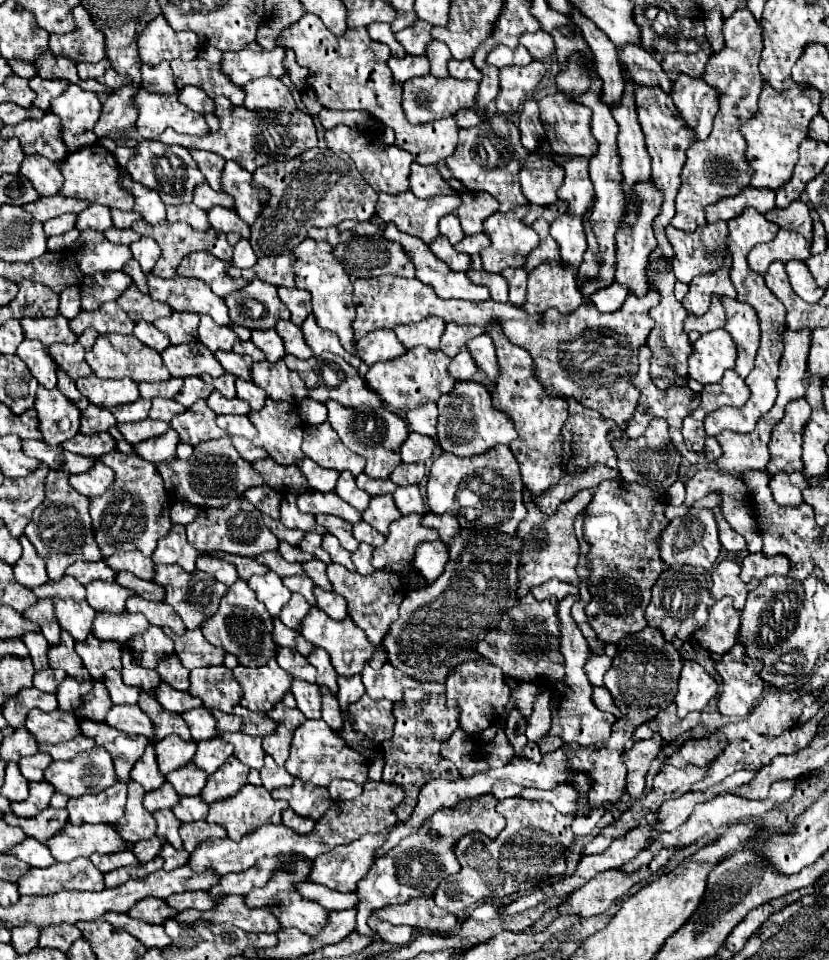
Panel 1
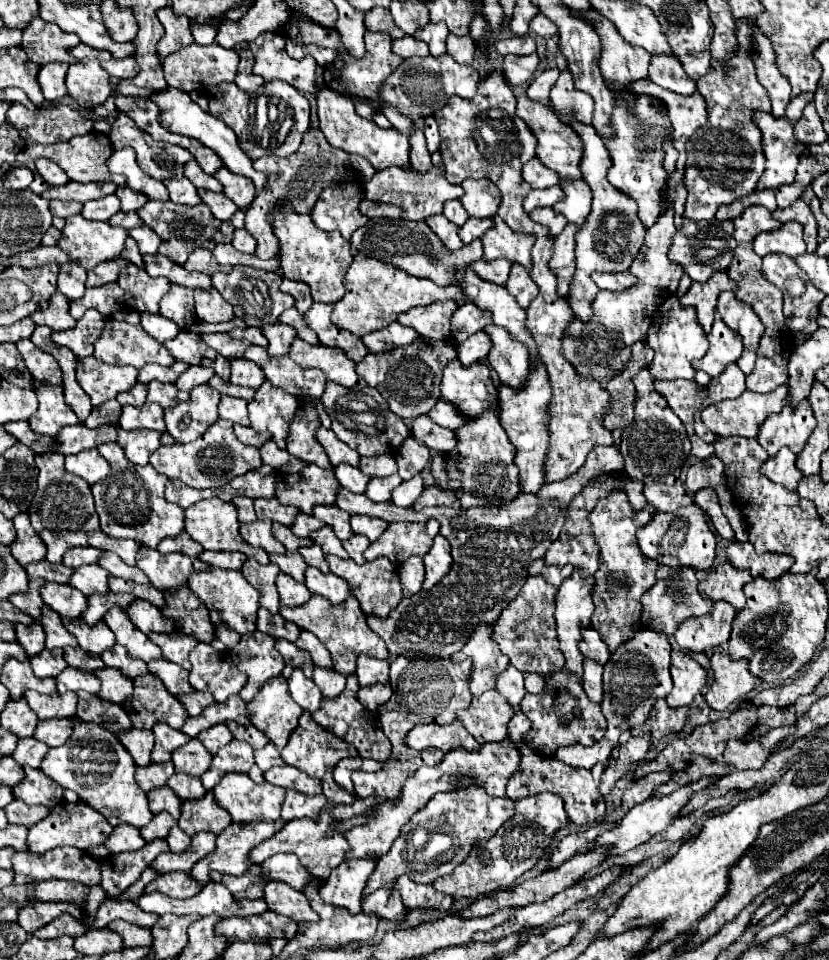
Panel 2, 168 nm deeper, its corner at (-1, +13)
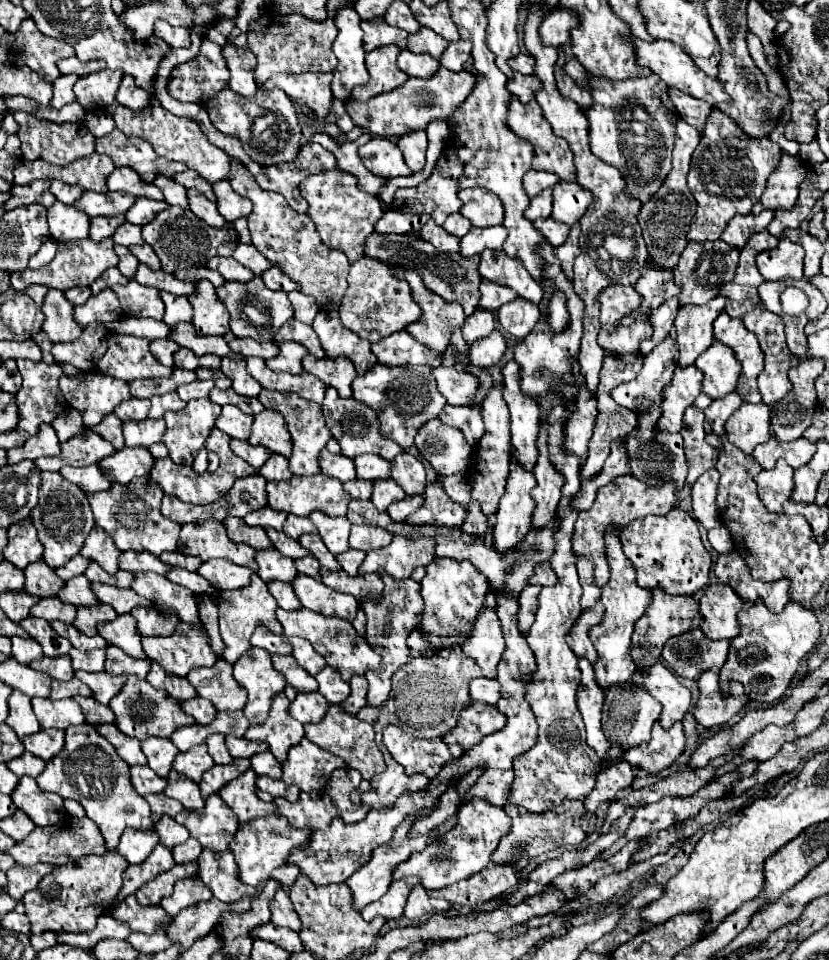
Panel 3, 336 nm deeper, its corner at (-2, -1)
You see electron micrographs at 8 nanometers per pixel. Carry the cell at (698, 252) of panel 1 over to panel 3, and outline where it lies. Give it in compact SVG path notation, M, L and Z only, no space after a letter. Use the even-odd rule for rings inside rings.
M723 240L703 242L703 244L689 242L687 248L683 250L683 254L681 254L679 266L673 270L675 284L681 286L679 304L681 306L687 306L687 304L705 304L711 298L715 298L719 294L719 288L735 278L737 260L739 260L739 250L727 246Z

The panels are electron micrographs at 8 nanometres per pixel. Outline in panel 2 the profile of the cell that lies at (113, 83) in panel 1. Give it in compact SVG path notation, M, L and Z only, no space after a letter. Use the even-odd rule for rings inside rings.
M132 56L126 58L112 58L108 62L102 62L102 68L108 70L108 74L116 80L124 80L124 78L134 78L138 74L138 64Z

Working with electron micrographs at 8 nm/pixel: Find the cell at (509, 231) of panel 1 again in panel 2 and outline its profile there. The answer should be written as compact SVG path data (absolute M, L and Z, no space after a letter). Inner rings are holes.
M494 216L492 220L494 228L490 228L490 232L482 236L484 258L486 260L506 258L510 262L522 264L524 268L530 268L530 250L534 246L536 236L514 232L500 216Z

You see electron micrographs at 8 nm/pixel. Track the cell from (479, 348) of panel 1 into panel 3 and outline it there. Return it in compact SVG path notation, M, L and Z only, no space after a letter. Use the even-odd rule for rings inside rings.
M511 360L503 368L505 376L505 402L511 412L511 448L513 458L525 470L533 470L537 464L537 436L539 436L539 408L537 404L523 396L519 388L519 366Z

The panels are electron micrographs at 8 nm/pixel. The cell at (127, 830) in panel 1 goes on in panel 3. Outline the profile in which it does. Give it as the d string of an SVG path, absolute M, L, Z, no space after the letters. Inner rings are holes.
M91 724L69 726L65 730L63 750L47 762L45 770L37 778L37 784L43 792L55 792L63 798L81 802L87 818L99 826L109 852L117 848L125 828L151 830L153 826L147 800L141 794L135 794L135 788L131 786L129 764L115 754L113 746Z

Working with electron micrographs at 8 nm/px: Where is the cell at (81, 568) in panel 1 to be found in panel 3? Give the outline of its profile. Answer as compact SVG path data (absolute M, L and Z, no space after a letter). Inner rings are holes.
M77 554L77 556L73 556L69 562L65 562L61 568L57 568L55 572L57 572L57 576L59 576L61 580L69 580L69 578L73 578L73 576L83 574L83 572L87 570L89 562L91 562L89 558L83 558L81 554Z

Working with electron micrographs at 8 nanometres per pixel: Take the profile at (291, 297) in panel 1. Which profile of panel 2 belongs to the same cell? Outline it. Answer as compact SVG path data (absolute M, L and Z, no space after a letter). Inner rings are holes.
M282 280L282 292L288 292L288 294L292 294L294 296L294 300L296 300L296 310L300 312L300 314L304 314L310 306L312 306L312 294L310 294L310 286L306 286L304 282L300 282L300 280Z

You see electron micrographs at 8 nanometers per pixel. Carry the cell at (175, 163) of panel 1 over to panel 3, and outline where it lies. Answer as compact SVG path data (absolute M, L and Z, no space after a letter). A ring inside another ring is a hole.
M111 132L95 140L95 152L109 156L115 166L133 168L145 182L153 182L159 170L159 156L141 138L119 138L119 144L115 144Z

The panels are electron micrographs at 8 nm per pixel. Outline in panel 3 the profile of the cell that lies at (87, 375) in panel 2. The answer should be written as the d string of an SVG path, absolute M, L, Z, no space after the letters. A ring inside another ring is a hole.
M81 372L75 376L61 376L59 388L71 408L75 408L85 428L99 424L99 418L111 414L119 402L131 398L129 386L123 380L101 372Z

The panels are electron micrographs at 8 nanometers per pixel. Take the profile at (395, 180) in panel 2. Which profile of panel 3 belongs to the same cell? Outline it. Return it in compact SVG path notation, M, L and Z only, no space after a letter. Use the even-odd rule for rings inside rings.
M447 146L447 148L441 152L439 160L437 160L437 170L435 170L435 174L431 174L431 178L427 178L425 182L421 182L421 184L415 186L415 188L401 188L401 190L397 190L393 208L395 208L395 210L403 210L403 212L407 212L407 214L429 214L437 224L443 224L449 214L459 212L461 206L463 206L463 202L461 202L459 196L457 196L461 174L463 174L463 162L457 158L455 148L453 148L453 146Z

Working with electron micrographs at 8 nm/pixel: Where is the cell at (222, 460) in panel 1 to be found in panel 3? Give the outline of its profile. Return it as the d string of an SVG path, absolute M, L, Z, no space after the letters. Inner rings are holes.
M213 428L213 430L211 430L211 434L209 434L209 438L207 438L207 450L213 450L213 452L219 456L219 460L221 460L221 466L219 466L215 472L195 474L191 466L179 466L179 464L171 462L169 458L163 458L163 460L155 460L155 464L153 464L153 468L151 468L151 478L153 478L153 480L163 488L163 492L169 494L169 496L177 496L179 500L189 502L189 504L211 504L211 502L219 500L221 496L225 496L237 478L255 472L255 470L251 470L251 466L247 466L247 462L243 462L239 456L235 456L235 454L231 452L229 442L231 442L231 438L229 438L227 434L223 434L219 428Z

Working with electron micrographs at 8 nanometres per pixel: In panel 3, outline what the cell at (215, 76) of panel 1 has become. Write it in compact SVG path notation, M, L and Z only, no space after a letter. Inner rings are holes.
M203 38L201 52L193 60L175 66L167 90L175 100L205 104L227 86L227 78L221 46Z

